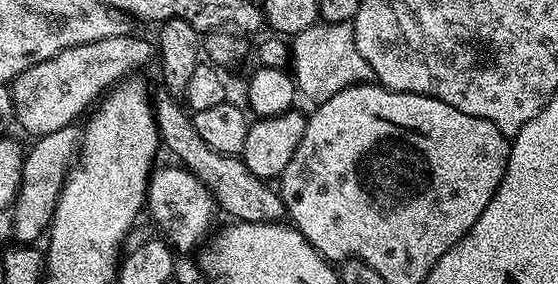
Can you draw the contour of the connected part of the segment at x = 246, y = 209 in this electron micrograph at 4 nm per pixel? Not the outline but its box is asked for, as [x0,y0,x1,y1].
[153,92,285,222]

